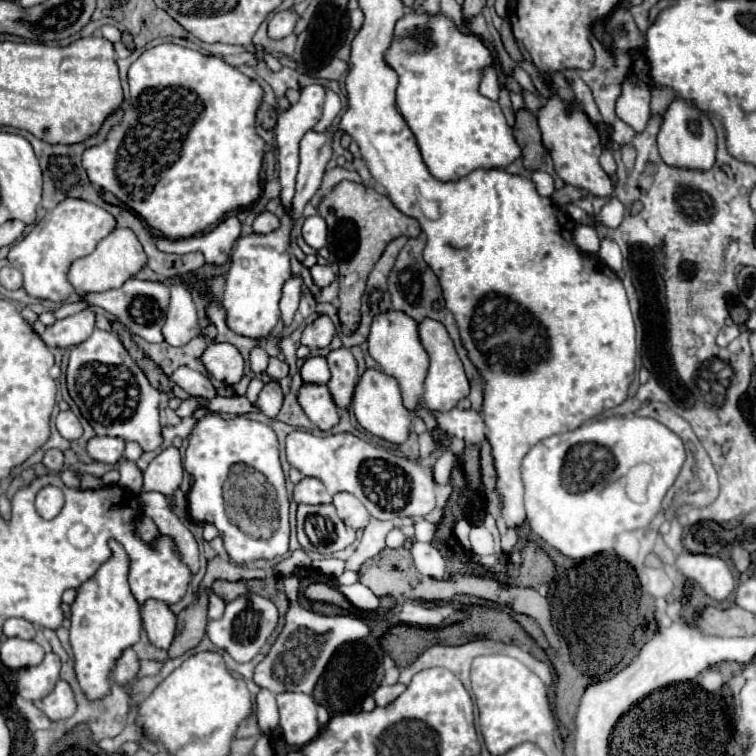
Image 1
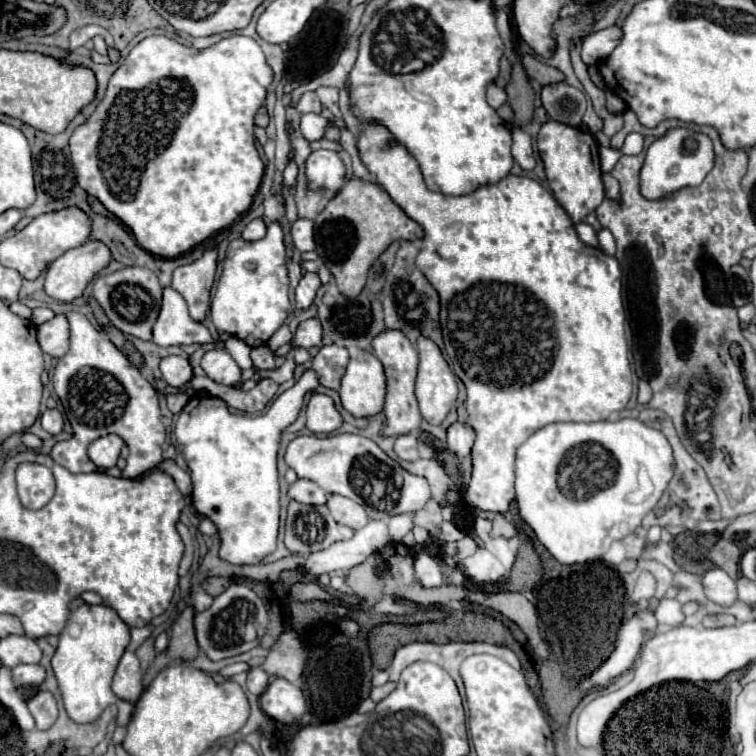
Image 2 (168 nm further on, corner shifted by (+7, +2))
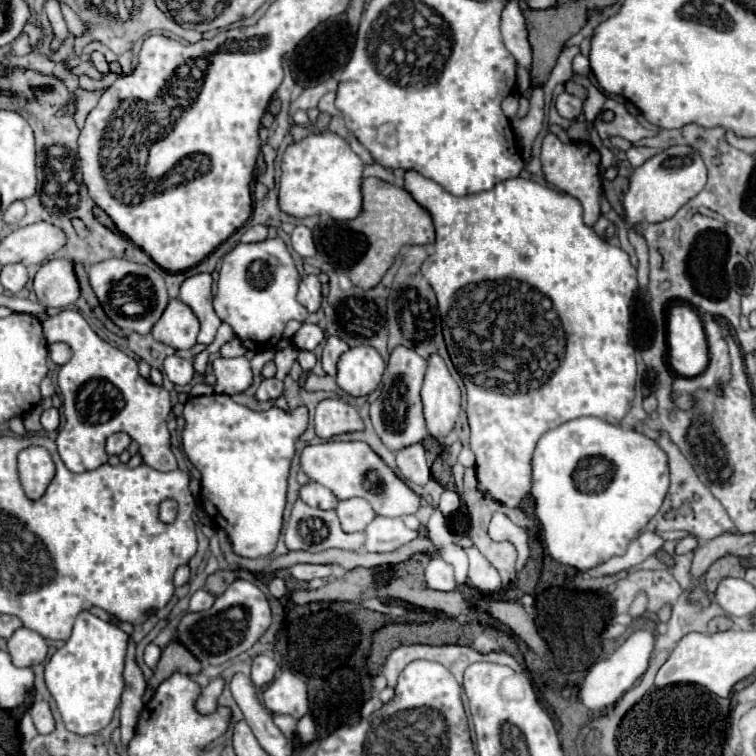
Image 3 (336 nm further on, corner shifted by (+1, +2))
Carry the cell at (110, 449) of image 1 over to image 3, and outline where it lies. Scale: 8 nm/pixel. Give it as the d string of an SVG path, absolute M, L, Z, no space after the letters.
M114 433L106 441L106 453L108 455L120 455L128 445L130 445L130 435L128 433Z

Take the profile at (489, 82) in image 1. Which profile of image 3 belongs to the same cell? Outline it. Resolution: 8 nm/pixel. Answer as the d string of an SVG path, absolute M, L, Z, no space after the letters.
M510 95L502 101L502 111L504 115L512 121L516 117L516 111L518 111L518 95Z

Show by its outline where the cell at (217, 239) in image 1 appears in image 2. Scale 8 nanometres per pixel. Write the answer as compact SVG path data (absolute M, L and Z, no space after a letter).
M208 241L200 259L182 265L174 271L172 287L186 299L194 321L202 321L210 307L210 289L218 263L218 245Z

